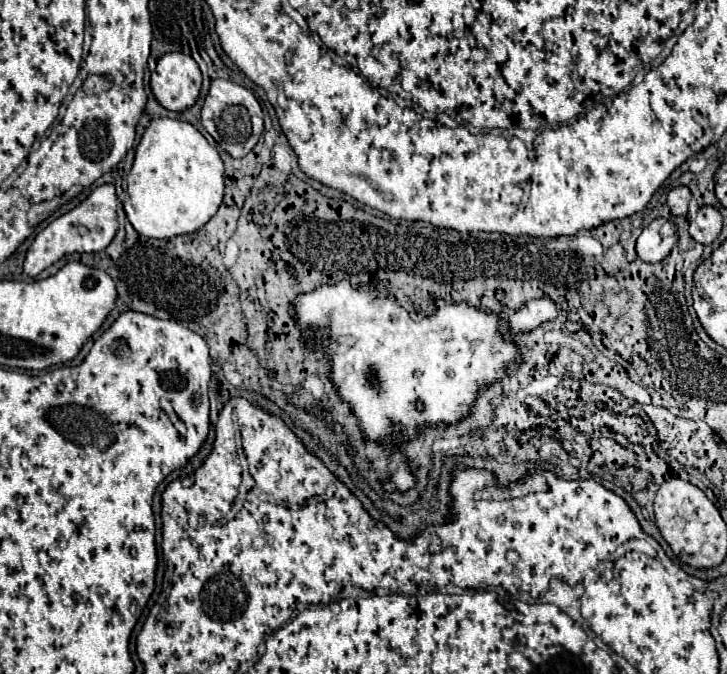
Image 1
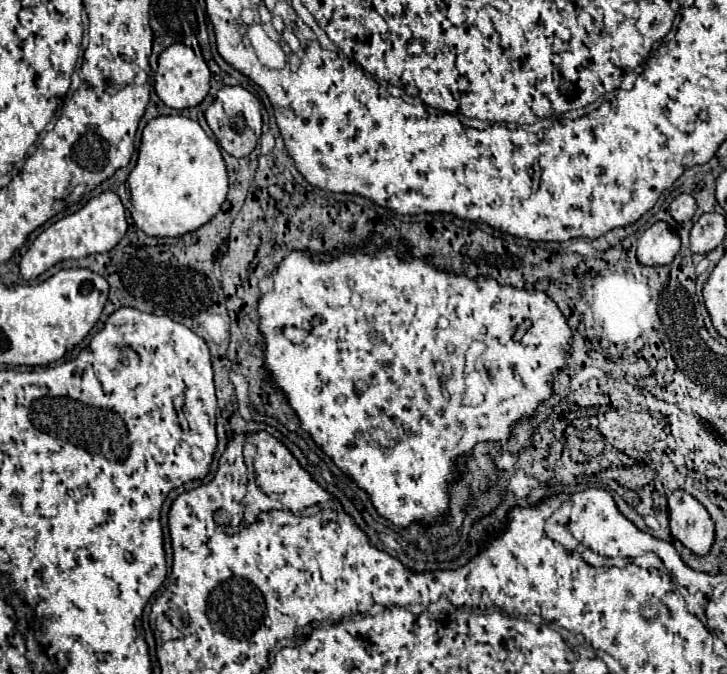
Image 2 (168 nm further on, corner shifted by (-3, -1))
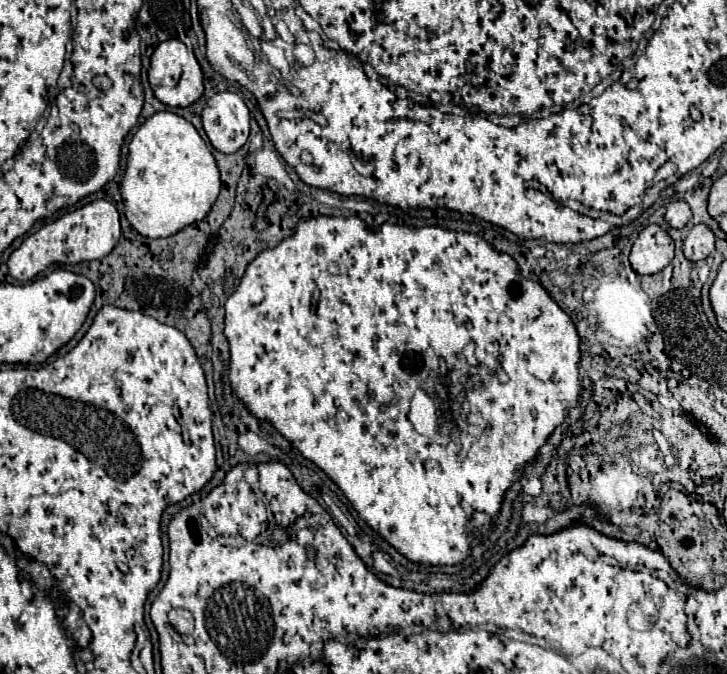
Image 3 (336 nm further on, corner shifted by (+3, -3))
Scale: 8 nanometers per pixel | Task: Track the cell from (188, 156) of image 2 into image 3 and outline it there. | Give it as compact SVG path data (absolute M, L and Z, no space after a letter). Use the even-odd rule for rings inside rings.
M156 112L134 134L128 146L128 166L120 184L120 192L126 206L126 218L134 230L146 238L168 238L180 232L184 226L200 222L208 216L212 204L218 198L221 181L216 160L200 138L196 128L174 112Z

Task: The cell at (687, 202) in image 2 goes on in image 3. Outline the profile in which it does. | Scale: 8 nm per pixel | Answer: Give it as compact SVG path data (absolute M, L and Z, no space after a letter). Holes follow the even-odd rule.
M674 200L674 202L668 204L668 208L666 208L666 222L672 228L684 228L690 218L692 218L692 212L690 212L690 206L686 202Z

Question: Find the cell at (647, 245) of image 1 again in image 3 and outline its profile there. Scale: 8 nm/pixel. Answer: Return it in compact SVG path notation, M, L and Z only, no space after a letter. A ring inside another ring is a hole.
M646 226L630 252L630 264L638 274L656 274L666 268L674 258L674 242L660 244L656 240L656 232L662 232L660 226Z

